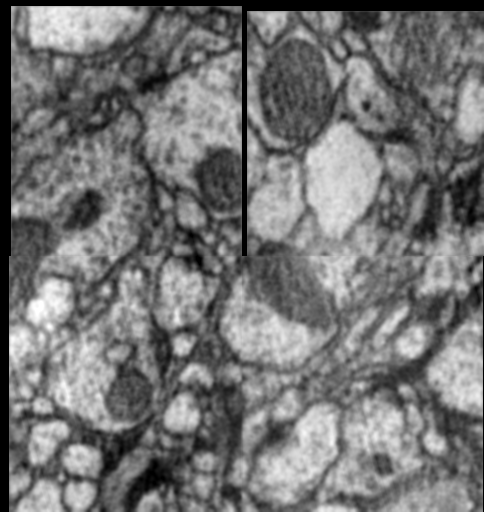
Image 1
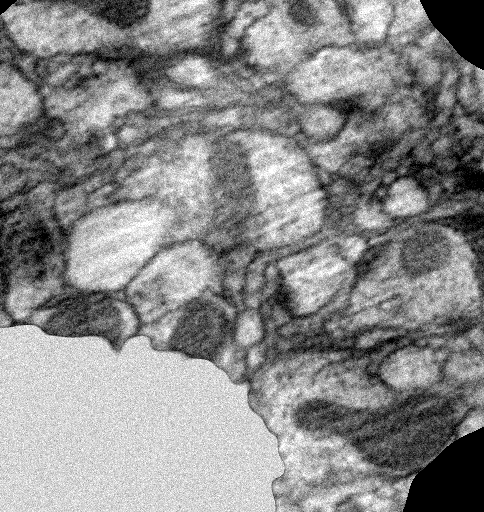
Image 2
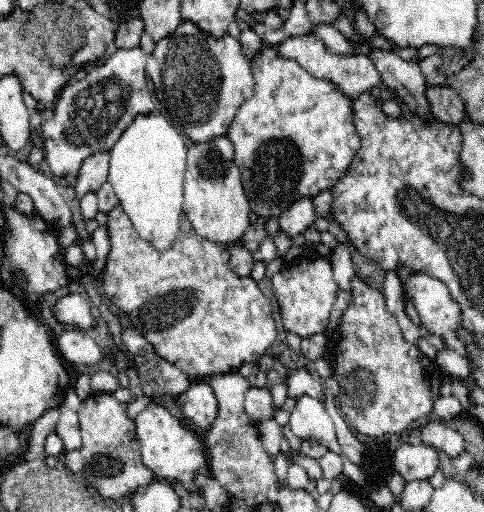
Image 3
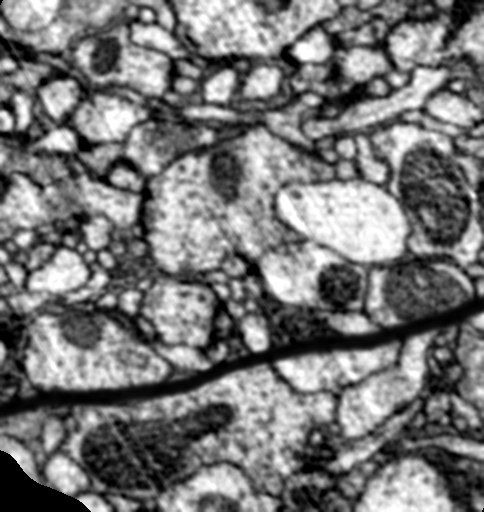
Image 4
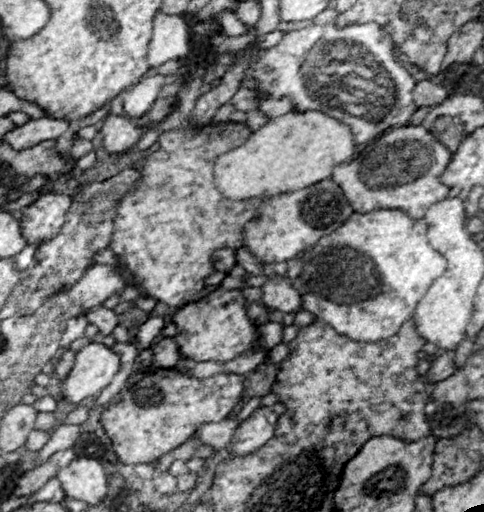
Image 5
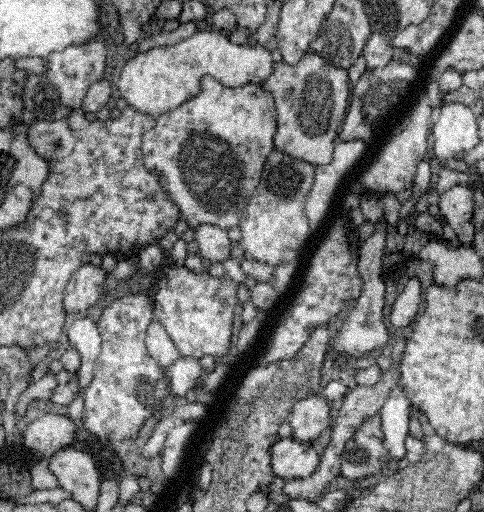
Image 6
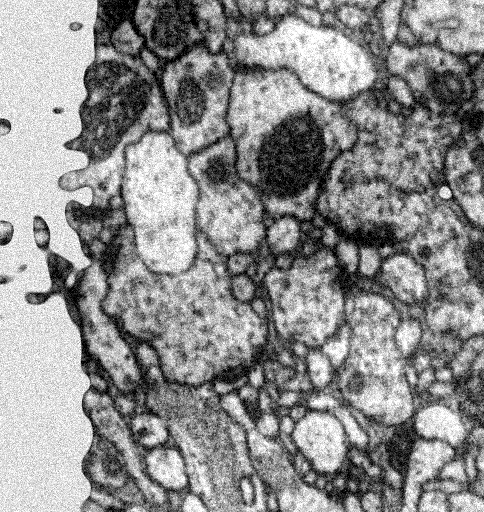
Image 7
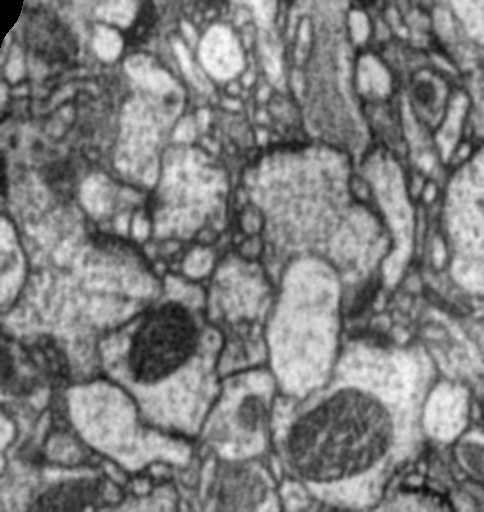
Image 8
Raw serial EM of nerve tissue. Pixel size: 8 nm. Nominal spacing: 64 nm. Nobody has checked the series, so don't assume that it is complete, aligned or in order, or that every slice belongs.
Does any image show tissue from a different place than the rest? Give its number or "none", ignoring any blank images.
none

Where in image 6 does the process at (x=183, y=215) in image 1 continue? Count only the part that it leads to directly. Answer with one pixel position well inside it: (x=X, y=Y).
(x=214, y=245)

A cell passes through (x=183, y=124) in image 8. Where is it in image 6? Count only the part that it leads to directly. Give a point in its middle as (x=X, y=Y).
(x=162, y=348)

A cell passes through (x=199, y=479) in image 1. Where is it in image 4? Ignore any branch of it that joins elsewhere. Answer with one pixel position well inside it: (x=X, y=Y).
(x=23, y=239)

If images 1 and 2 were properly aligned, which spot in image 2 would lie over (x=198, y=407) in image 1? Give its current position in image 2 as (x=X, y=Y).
(x=387, y=192)

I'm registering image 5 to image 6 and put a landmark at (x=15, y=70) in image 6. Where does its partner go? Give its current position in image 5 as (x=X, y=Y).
(x=483, y=438)

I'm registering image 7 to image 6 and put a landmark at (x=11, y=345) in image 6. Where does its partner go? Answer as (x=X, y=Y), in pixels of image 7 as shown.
(x=480, y=340)

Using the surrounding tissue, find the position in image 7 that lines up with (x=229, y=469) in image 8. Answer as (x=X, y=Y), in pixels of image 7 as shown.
(x=194, y=48)

